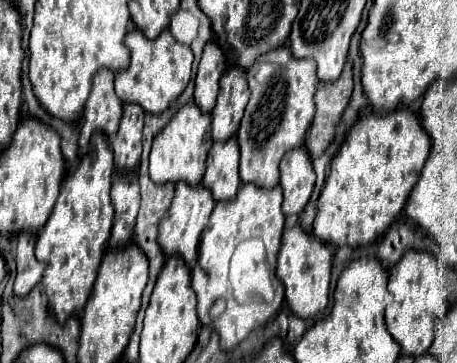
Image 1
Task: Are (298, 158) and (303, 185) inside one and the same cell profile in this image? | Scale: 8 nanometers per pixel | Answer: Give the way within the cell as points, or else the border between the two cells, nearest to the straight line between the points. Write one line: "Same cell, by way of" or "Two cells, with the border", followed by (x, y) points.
Same cell, by way of (301, 172)

